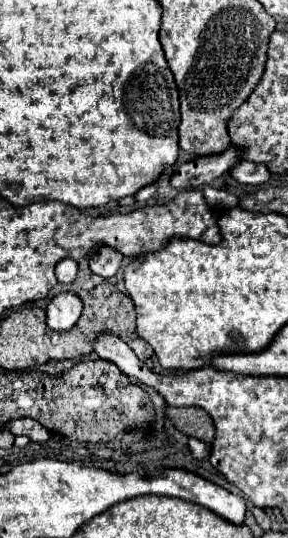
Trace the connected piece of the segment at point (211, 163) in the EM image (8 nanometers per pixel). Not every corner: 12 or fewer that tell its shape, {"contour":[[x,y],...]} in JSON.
{"contour":[[237,149],[197,157],[175,169],[177,191],[201,189],[239,163]]}

